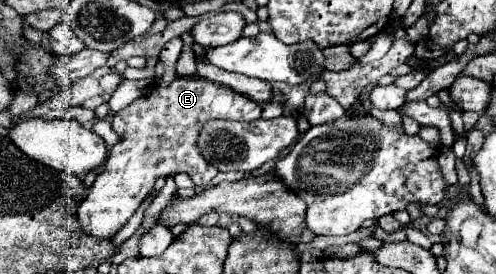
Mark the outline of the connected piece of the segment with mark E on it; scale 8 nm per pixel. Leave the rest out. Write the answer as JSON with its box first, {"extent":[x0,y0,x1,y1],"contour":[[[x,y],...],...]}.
{"extent":[77,77,263,237],"contour":[[[179,77],[165,87],[153,85],[145,97],[135,99],[129,107],[113,115],[111,125],[113,125],[113,131],[119,135],[119,143],[111,147],[109,157],[101,173],[97,175],[95,183],[91,185],[89,195],[85,197],[85,201],[81,201],[77,209],[77,217],[83,231],[93,237],[113,237],[127,223],[127,219],[137,211],[137,205],[145,199],[145,195],[151,193],[159,177],[187,173],[193,179],[195,187],[205,187],[219,171],[215,169],[215,165],[207,163],[207,159],[201,155],[199,145],[197,145],[199,131],[205,127],[205,123],[213,119],[235,119],[235,121],[255,123],[257,119],[261,119],[261,111],[263,111],[261,103],[233,91],[231,87],[223,87],[219,83],[213,83],[201,77]]]}

